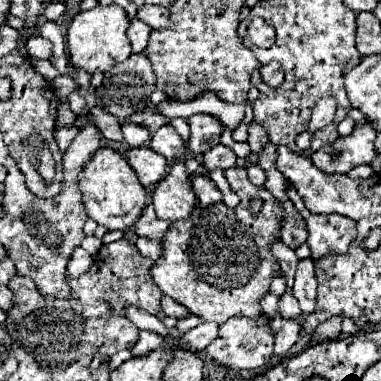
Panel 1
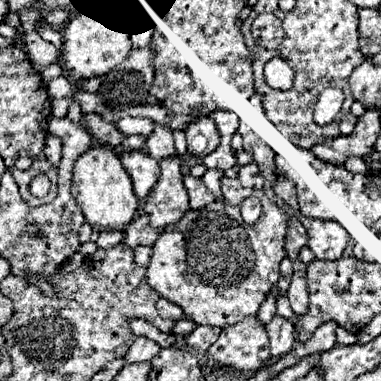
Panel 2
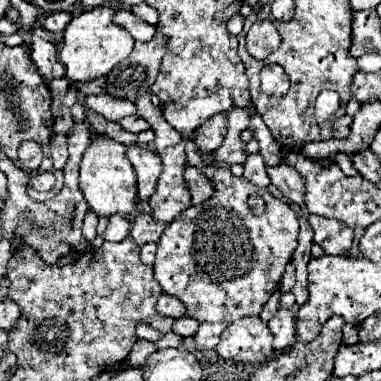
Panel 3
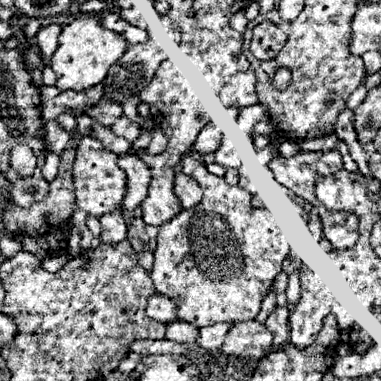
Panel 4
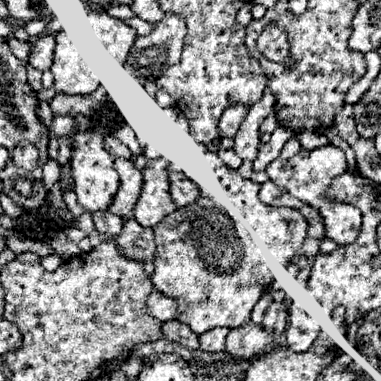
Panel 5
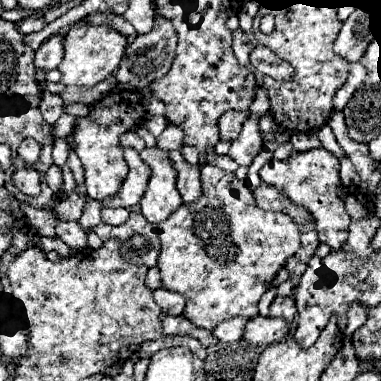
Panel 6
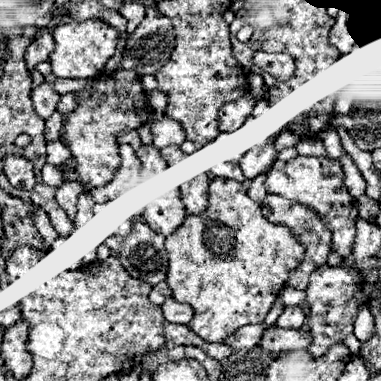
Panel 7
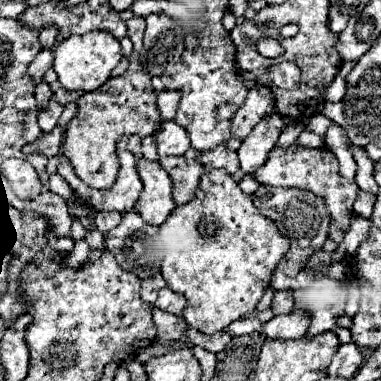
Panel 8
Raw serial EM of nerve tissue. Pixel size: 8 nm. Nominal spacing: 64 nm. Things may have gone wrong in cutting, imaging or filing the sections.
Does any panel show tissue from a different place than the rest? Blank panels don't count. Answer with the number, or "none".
none

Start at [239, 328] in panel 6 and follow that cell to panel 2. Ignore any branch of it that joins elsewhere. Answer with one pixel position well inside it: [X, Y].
[200, 340]

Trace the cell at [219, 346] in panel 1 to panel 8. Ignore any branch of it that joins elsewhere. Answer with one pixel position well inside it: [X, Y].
[281, 327]

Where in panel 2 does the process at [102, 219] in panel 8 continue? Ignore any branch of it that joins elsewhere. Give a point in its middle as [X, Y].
[108, 239]

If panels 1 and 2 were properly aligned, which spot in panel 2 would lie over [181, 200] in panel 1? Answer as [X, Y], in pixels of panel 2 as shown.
[175, 205]

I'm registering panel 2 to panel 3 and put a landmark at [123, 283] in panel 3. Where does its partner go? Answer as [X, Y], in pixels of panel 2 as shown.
[118, 287]

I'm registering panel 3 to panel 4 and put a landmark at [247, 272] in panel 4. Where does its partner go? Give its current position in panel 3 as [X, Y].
[254, 267]

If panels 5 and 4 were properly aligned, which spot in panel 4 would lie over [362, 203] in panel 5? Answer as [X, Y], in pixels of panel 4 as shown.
[360, 205]

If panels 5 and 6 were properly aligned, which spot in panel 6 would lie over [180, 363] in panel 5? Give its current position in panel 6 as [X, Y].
[188, 357]

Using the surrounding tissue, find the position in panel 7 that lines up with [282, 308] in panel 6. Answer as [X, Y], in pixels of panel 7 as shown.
[290, 320]

